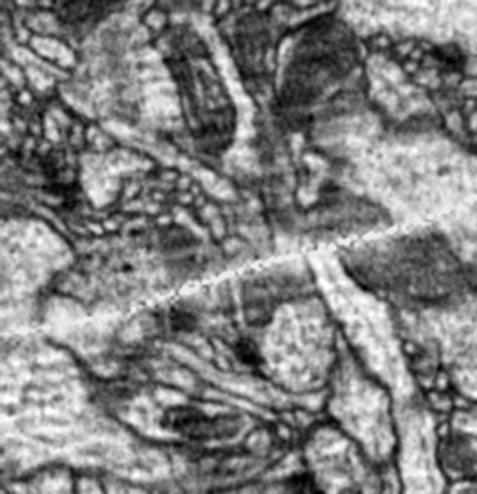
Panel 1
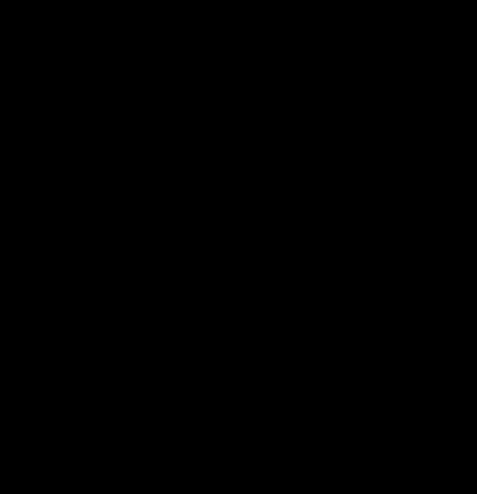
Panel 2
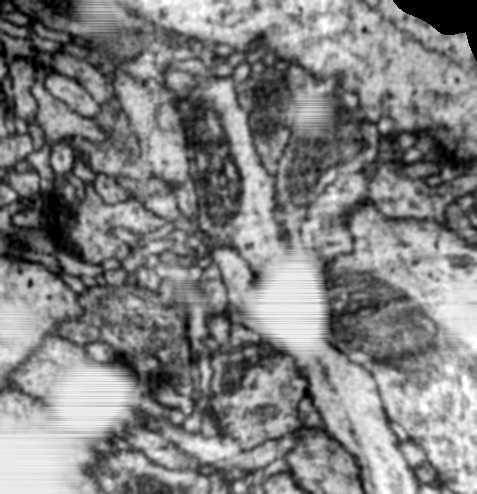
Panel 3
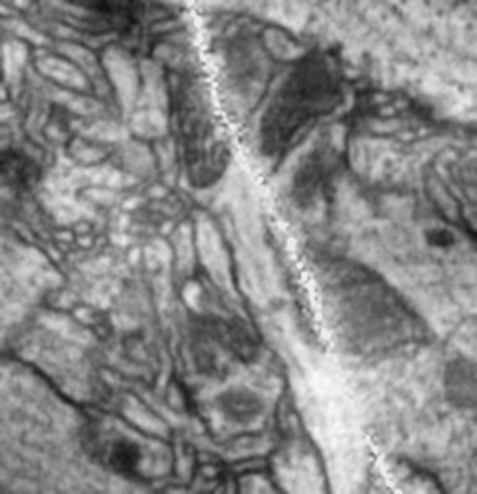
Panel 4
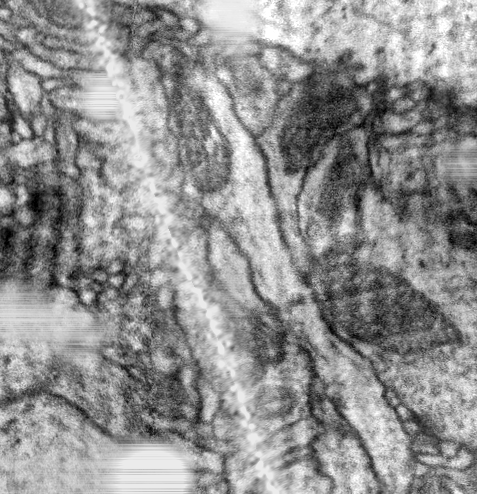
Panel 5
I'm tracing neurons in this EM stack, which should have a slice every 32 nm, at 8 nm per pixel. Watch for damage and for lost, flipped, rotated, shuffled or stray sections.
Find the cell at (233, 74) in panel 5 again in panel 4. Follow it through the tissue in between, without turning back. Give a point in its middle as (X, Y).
(248, 71)

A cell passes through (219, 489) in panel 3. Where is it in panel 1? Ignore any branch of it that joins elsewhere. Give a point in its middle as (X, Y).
(259, 444)

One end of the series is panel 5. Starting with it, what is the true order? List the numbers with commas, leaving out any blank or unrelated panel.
5, 4, 3, 1

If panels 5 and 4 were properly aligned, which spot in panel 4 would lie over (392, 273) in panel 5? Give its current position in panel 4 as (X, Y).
(366, 267)

